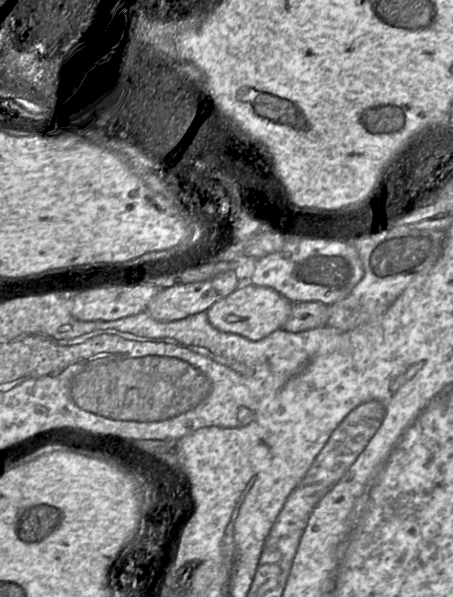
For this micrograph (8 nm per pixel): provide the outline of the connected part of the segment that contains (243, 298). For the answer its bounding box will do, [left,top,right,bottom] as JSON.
[206,285,292,341]

